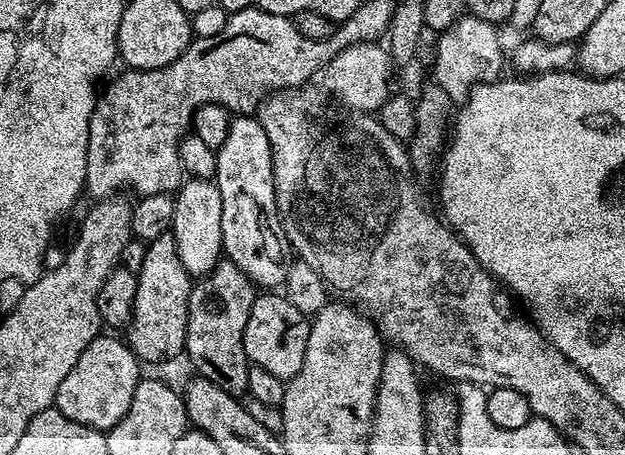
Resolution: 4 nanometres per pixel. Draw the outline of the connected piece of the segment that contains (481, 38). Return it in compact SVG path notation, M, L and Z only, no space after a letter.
M461 17L449 31L436 37L437 57L433 60L432 79L452 98L468 97L479 84L488 84L500 77L501 72L501 40L497 37L498 29L494 25L483 22L483 18Z

